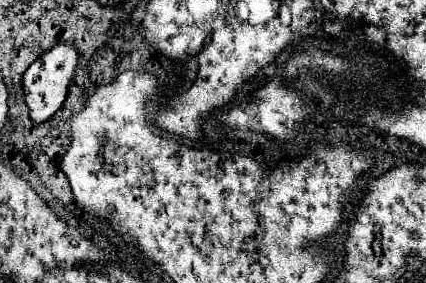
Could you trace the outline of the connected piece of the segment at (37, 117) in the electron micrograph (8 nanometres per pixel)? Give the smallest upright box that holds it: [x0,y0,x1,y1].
[22,44,78,124]

